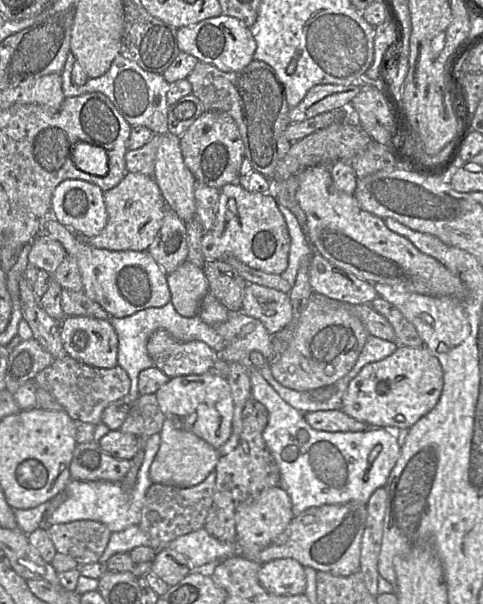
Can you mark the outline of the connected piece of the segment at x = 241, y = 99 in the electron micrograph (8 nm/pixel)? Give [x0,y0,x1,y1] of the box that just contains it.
[186,60,291,180]

